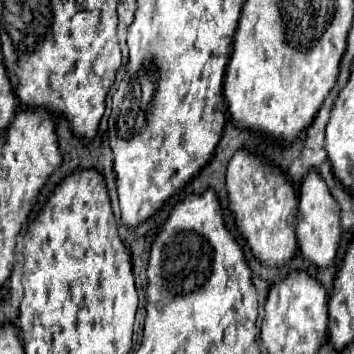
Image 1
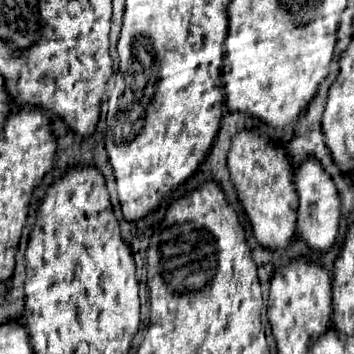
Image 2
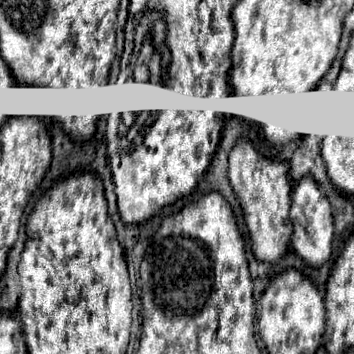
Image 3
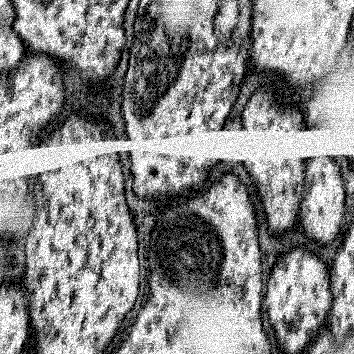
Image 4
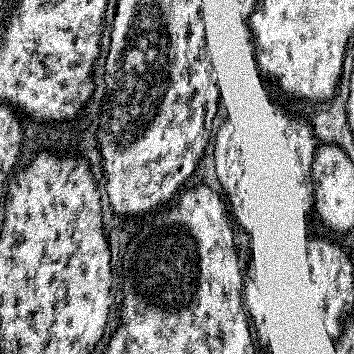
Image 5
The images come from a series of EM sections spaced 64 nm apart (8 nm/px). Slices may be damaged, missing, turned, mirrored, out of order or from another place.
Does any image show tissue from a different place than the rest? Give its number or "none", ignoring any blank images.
none

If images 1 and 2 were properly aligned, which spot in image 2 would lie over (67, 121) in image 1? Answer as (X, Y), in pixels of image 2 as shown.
(64, 122)

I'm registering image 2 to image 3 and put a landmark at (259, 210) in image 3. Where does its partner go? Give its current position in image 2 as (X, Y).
(261, 191)

